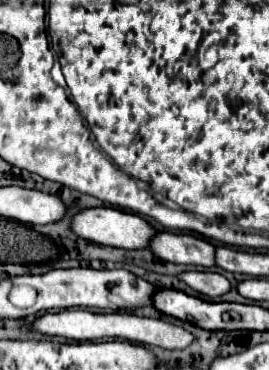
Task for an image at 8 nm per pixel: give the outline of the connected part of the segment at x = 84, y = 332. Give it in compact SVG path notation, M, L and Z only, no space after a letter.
M67 309L61 313L45 313L31 327L35 331L41 331L43 335L59 335L59 337L67 337L67 339L75 339L75 341L123 339L123 341L131 341L131 343L137 343L143 347L159 347L159 349L169 349L169 351L185 349L193 341L193 335L189 331L185 331L179 325L165 323L161 319L147 319L147 317L139 317L139 315L131 315L131 313L99 315L99 313L85 311L85 309Z

